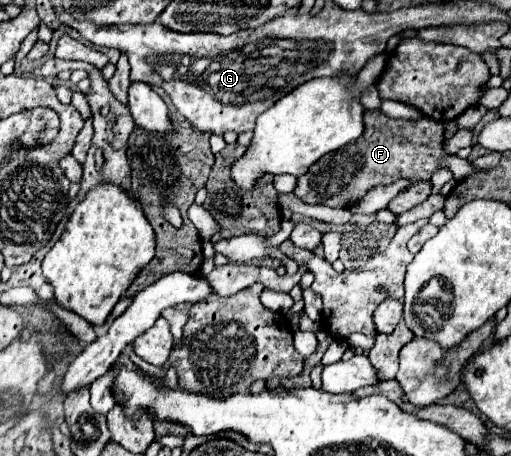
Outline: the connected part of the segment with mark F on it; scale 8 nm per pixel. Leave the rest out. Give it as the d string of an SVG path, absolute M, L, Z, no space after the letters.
M366 110L364 126L364 134L356 142L332 154L326 154L304 176L298 178L294 194L302 202L324 204L330 208L348 208L350 204L360 200L370 188L392 184L400 178L408 178L410 182L430 180L436 168L448 168L456 180L464 180L476 172L468 160L442 152L444 124L432 118L424 116L416 122L410 122L388 118L378 110Z

